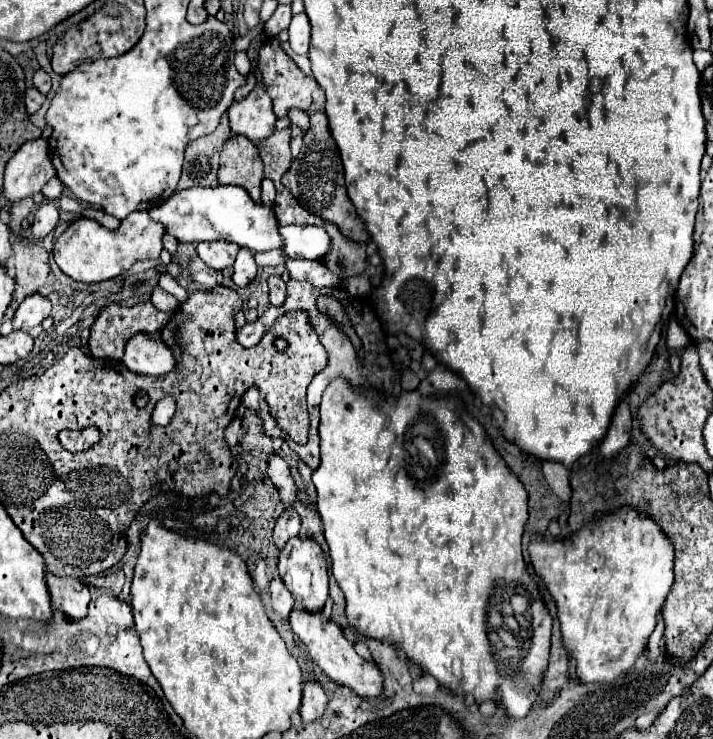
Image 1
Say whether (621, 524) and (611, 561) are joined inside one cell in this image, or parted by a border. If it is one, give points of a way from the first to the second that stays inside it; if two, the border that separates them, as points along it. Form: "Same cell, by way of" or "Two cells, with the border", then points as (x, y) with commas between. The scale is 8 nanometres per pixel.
Same cell, by way of (618, 543)

